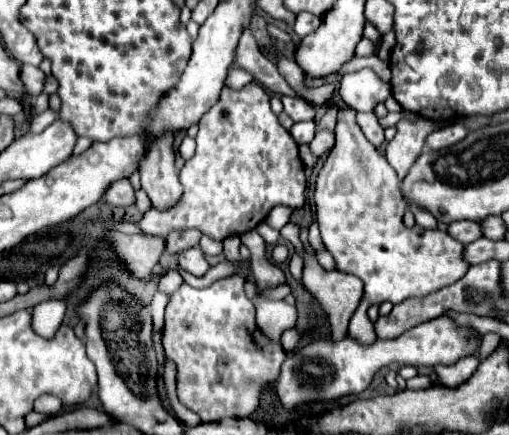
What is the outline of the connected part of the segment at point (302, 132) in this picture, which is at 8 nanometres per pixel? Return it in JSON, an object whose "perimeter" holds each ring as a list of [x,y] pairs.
{"perimeter":[[[306,121],[306,123],[294,123],[294,127],[290,129],[290,135],[294,137],[294,141],[298,145],[310,143],[314,139],[316,133],[316,123],[314,121]]]}

